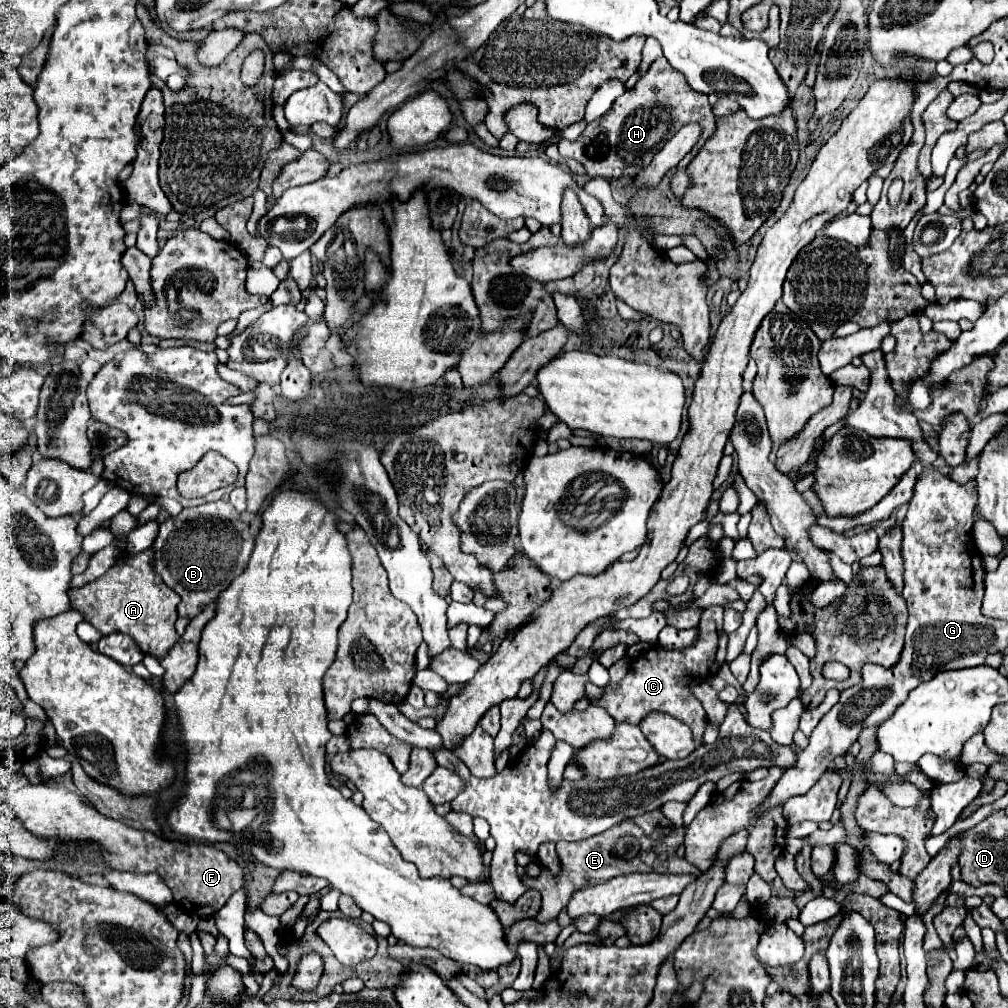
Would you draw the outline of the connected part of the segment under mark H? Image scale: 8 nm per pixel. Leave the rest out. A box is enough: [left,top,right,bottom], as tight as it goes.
[557,58,713,180]

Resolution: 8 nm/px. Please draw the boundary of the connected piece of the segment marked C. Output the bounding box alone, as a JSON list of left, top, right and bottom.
[591,606,727,746]

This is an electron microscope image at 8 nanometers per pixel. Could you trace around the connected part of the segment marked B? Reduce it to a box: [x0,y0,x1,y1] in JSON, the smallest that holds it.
[153,500,255,620]

